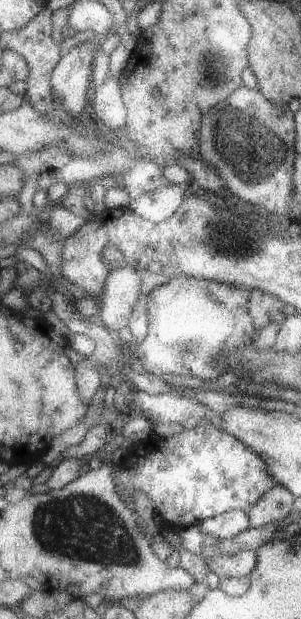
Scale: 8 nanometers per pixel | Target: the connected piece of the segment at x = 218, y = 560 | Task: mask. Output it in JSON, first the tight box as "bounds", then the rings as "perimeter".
{"bounds":[203,538,259,578],"perimeter":[[[206,538],[203,544],[203,557],[210,570],[216,572],[221,578],[250,576],[259,564],[259,551],[249,549],[238,552],[233,556],[223,554],[217,538]]]}

